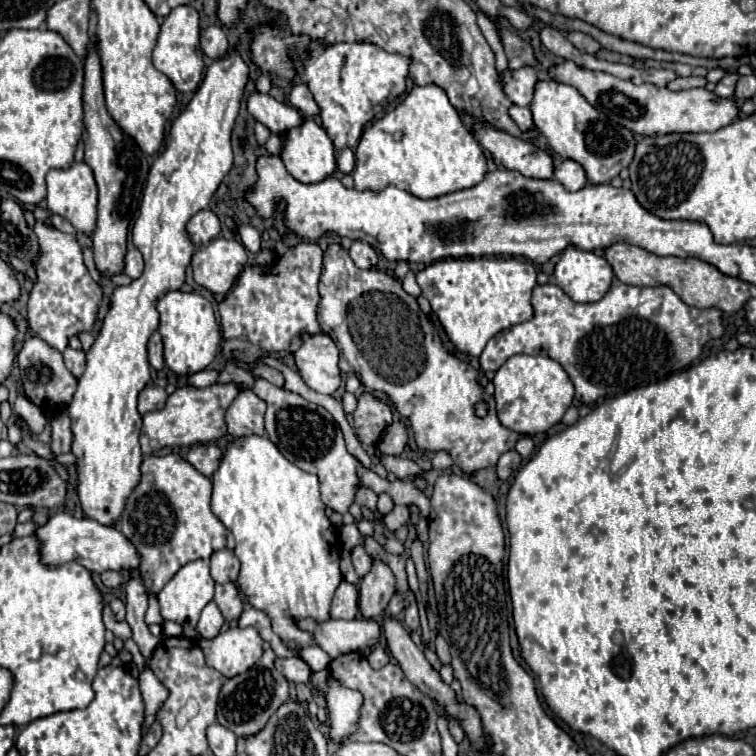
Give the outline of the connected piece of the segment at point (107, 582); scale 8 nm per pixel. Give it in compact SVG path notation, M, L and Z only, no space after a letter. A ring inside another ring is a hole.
M104 572L104 574L100 576L100 580L102 580L102 584L104 584L108 590L120 588L120 586L126 582L120 572Z

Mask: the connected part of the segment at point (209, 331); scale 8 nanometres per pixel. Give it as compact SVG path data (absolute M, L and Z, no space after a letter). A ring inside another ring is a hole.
M168 292L164 298L158 300L158 312L160 312L160 334L164 342L164 362L166 366L182 376L196 374L204 370L218 352L220 344L220 328L214 318L212 304L194 292Z

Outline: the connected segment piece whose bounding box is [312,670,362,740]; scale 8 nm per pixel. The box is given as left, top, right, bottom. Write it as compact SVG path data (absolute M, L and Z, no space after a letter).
M314 672L312 682L316 688L324 688L328 700L328 716L330 716L330 736L334 740L344 740L356 730L358 708L362 704L362 694L356 690L348 690L334 682L330 674Z

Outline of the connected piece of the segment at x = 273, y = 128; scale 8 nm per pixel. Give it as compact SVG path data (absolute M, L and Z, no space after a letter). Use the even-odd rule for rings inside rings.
M252 94L248 98L248 112L262 122L272 134L282 134L298 124L302 124L302 114L288 104L274 100L268 94Z

